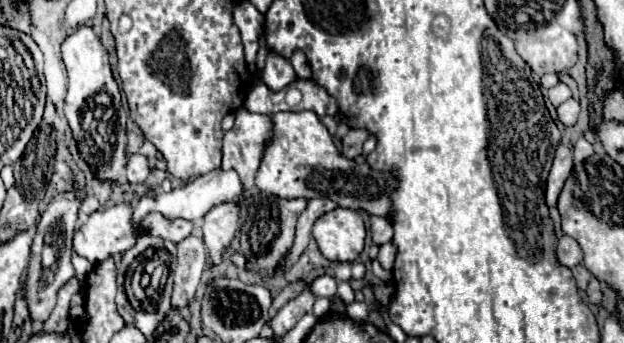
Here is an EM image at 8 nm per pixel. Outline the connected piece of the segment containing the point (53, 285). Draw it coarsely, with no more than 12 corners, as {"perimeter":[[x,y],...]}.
{"perimeter":[[79,201],[41,215],[25,279],[33,321],[47,321],[75,269]]}

